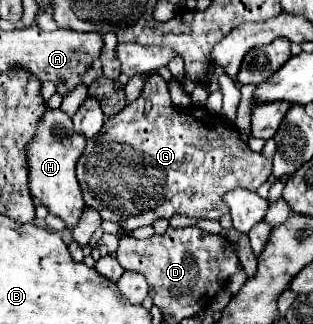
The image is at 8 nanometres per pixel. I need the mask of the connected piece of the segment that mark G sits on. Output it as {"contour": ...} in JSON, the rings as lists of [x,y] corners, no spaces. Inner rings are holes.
{"contour":[[[152,75],[142,95],[128,103],[120,113],[108,117],[104,133],[92,137],[76,165],[78,183],[88,207],[96,209],[102,219],[118,223],[124,231],[150,225],[154,219],[172,215],[188,215],[194,219],[220,219],[228,213],[222,195],[242,187],[256,191],[272,173],[272,161],[262,153],[252,151],[240,137],[234,125],[224,123],[204,107],[176,107],[168,95],[168,83],[160,75]]]}

